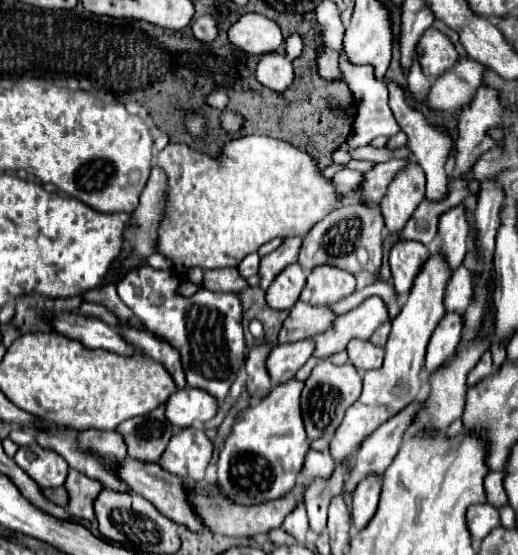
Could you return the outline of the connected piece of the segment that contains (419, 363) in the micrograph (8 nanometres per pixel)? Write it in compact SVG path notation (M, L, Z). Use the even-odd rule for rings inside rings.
M431 255L431 259L423 265L421 273L417 275L417 281L409 293L407 303L403 305L401 313L393 319L393 329L385 345L383 367L365 373L361 397L347 409L339 429L335 431L329 443L329 455L335 459L335 463L351 461L357 455L361 443L379 425L383 425L389 417L397 415L405 405L417 399L419 389L421 389L421 371L425 365L427 343L433 329L437 327L437 321L441 321L441 317L445 315L443 293L445 293L445 281L449 273L451 271L445 269L445 261L441 261L441 257Z

